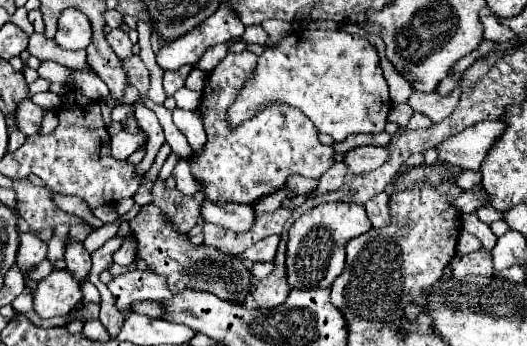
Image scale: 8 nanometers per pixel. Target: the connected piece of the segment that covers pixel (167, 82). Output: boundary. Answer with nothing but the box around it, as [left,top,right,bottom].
[164,65,192,95]

